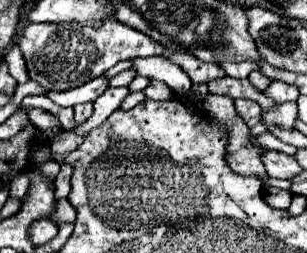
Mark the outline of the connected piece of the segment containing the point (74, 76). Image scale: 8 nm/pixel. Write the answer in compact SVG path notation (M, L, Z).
M106 17L98 27L78 23L30 23L22 31L18 45L24 53L30 79L38 81L48 91L66 91L84 85L86 81L100 77L118 61L164 55L168 51L164 45L158 45L158 41L150 41L150 37L114 17Z

